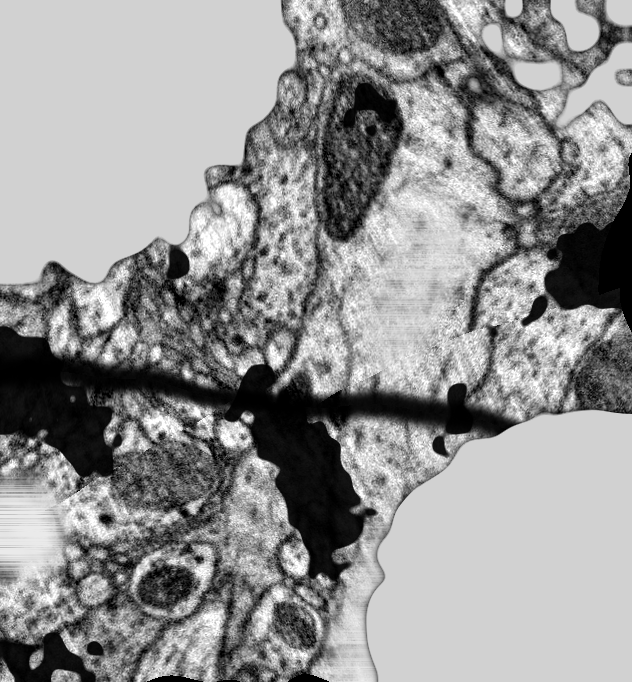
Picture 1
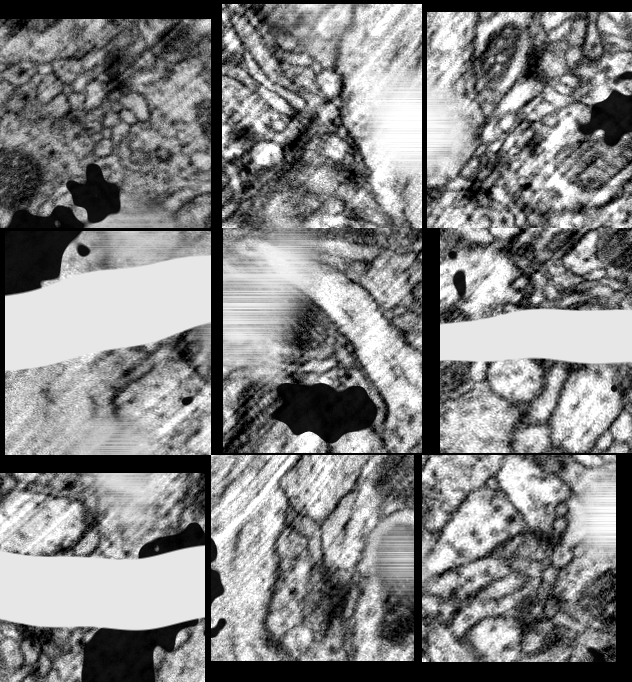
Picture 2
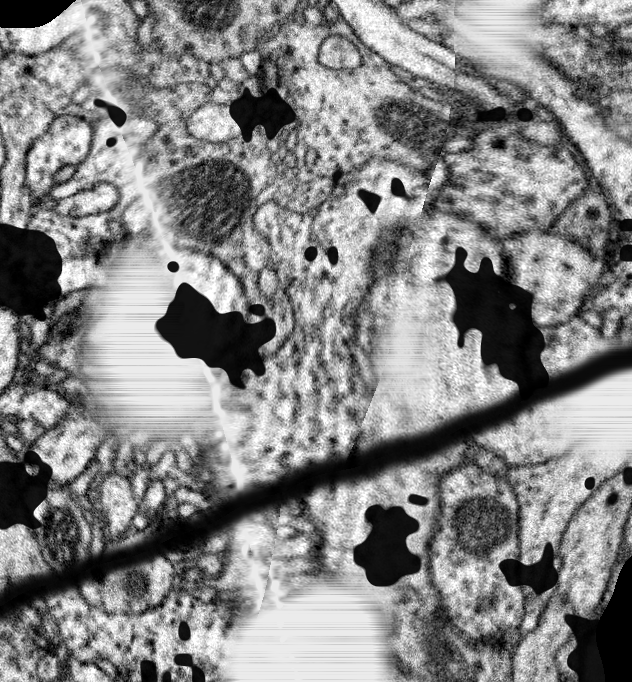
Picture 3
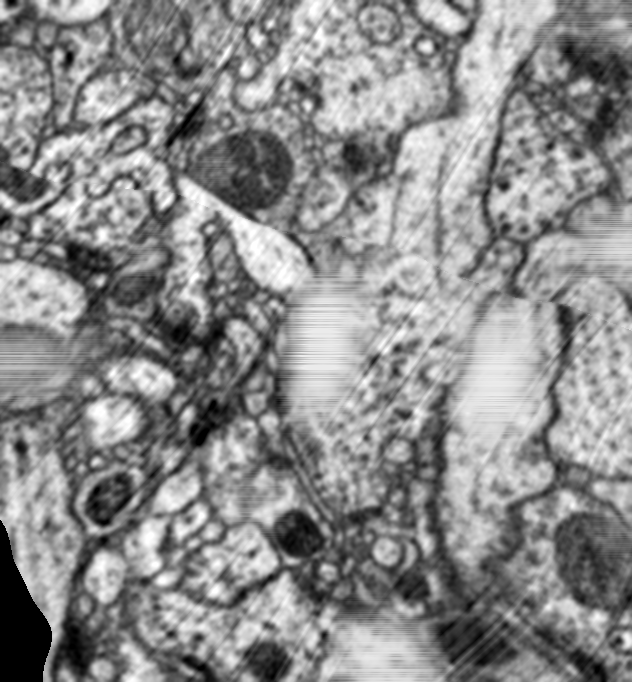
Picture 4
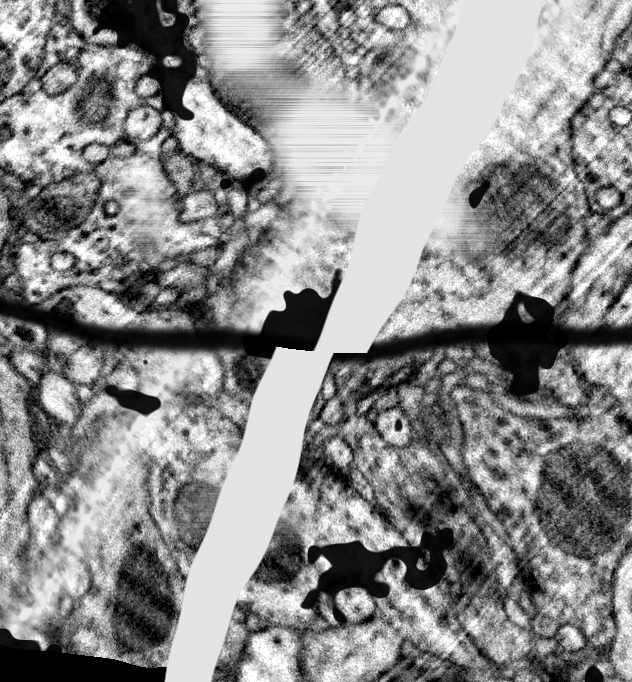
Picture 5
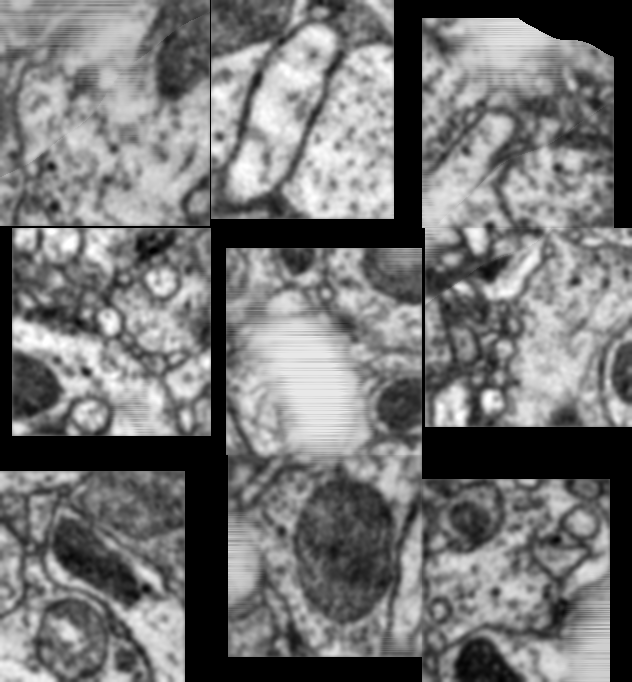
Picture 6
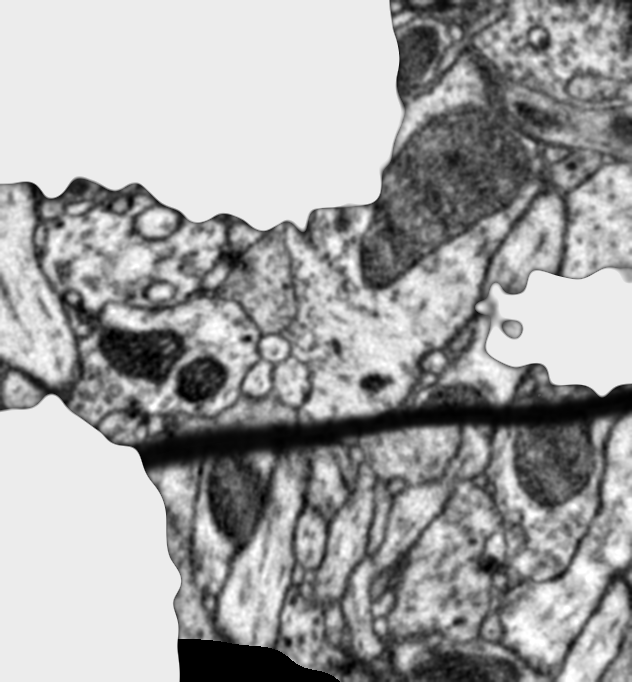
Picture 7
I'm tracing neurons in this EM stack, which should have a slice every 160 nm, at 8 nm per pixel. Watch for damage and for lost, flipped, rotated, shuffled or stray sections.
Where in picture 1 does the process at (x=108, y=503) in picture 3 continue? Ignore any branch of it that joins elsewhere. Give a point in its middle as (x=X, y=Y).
(x=119, y=343)

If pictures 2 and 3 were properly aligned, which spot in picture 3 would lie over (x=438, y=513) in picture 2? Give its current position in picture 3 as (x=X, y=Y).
(x=30, y=128)

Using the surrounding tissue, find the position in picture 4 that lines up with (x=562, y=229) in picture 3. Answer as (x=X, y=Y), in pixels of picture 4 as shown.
(x=580, y=209)

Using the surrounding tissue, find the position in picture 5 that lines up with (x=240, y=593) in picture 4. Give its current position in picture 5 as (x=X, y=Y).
(x=183, y=431)

